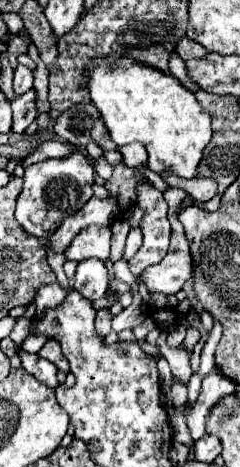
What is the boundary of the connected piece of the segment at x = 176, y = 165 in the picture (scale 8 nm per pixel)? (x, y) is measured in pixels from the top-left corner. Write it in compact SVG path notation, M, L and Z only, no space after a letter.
M98 59L96 67L90 69L90 95L92 103L102 113L112 141L118 147L140 141L148 151L148 169L156 175L164 175L170 171L182 179L198 177L198 163L202 161L204 147L212 139L210 115L200 107L194 93L190 93L176 77L162 71L152 71L152 67L142 67L132 59L118 59L114 67L110 67L104 59Z

